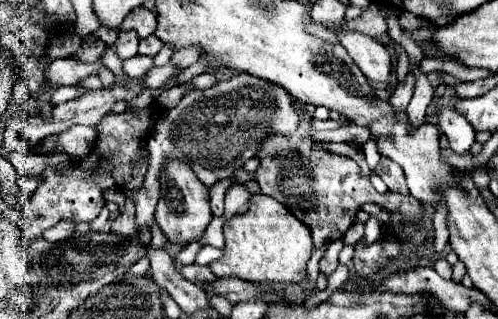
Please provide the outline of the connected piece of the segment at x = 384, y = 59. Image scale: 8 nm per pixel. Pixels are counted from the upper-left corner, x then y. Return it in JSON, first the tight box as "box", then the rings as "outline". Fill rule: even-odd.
{"box":[340,31,392,83],"outline":[[[344,31],[340,35],[340,43],[346,47],[348,55],[354,59],[354,63],[368,79],[378,83],[388,81],[392,71],[392,61],[390,53],[380,41],[368,35],[358,35],[356,31]]]}

